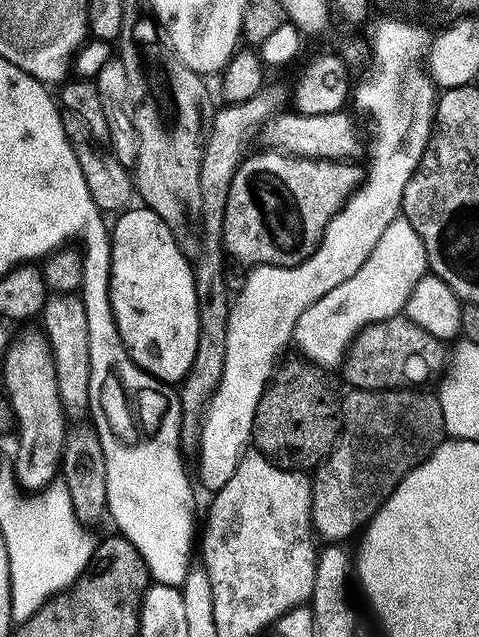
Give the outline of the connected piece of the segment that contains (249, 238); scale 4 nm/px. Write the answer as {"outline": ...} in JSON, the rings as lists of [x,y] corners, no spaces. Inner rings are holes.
{"outline":[[[264,152],[265,154],[250,153],[242,162],[240,168],[235,172],[231,180],[231,192],[227,192],[227,212],[225,213],[225,223],[223,224],[223,249],[230,259],[242,262],[245,268],[254,266],[297,266],[303,260],[307,260],[317,251],[321,244],[321,237],[327,228],[327,224],[335,215],[340,212],[349,195],[362,185],[363,170],[349,160],[334,160],[331,158],[297,158],[294,154],[282,154],[280,152]]]}

